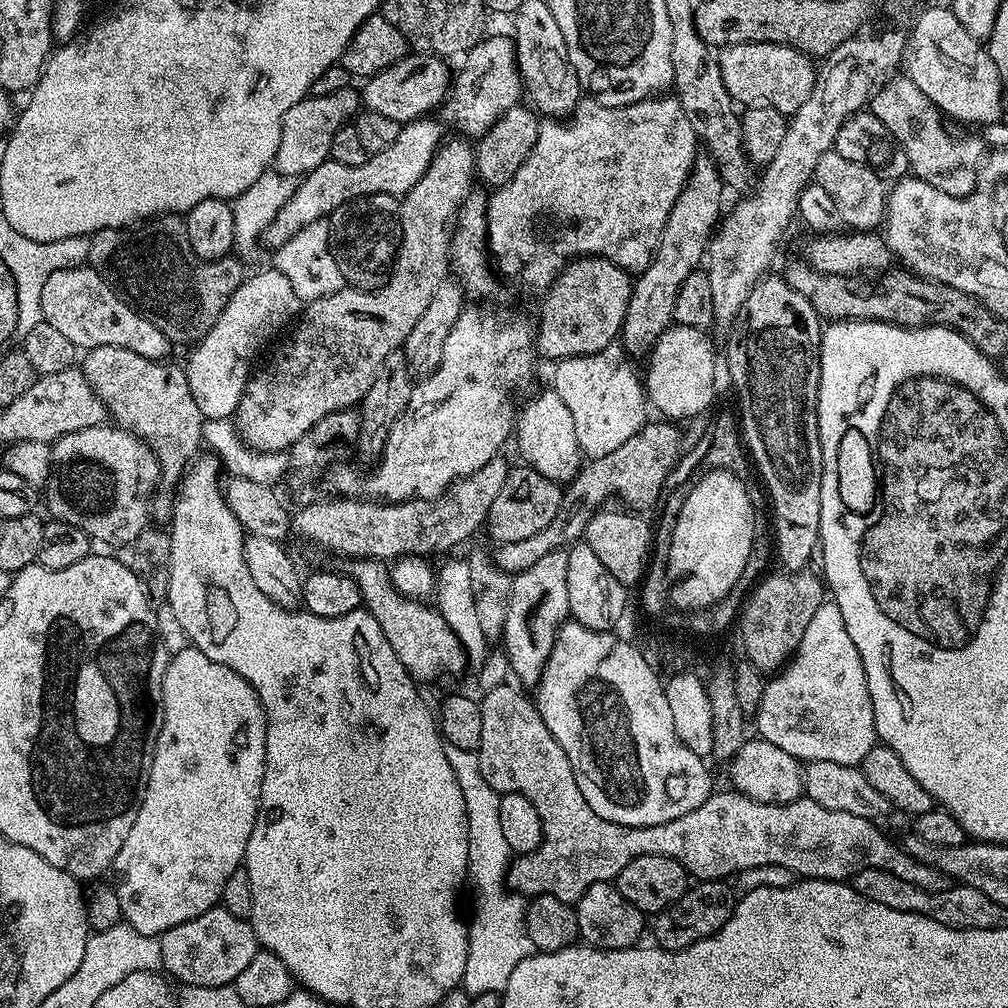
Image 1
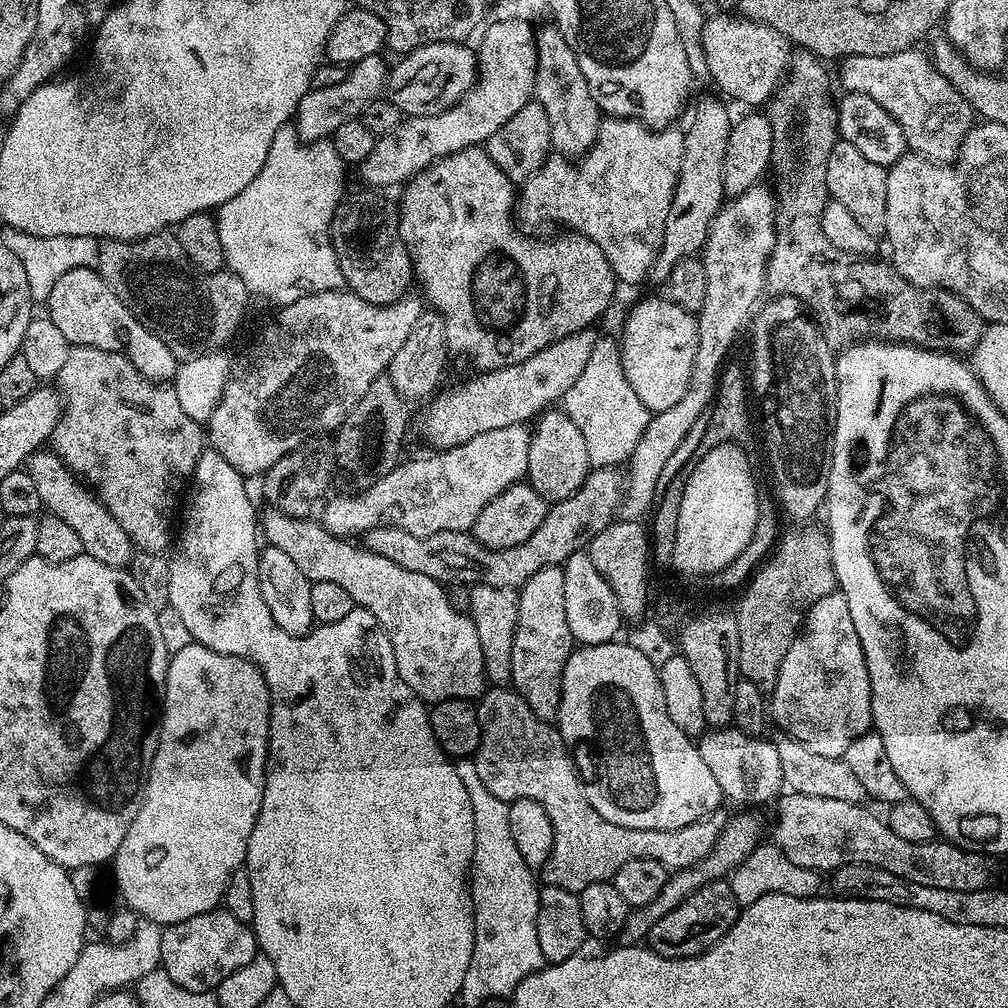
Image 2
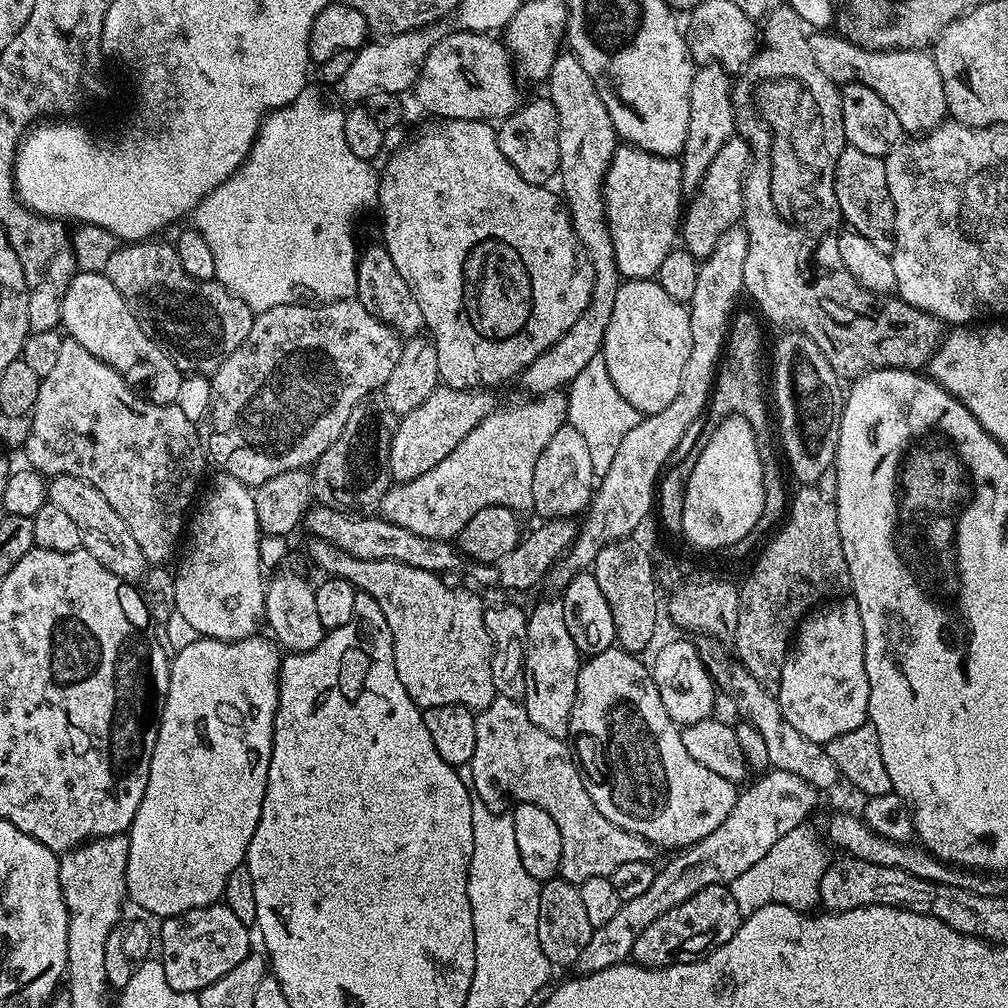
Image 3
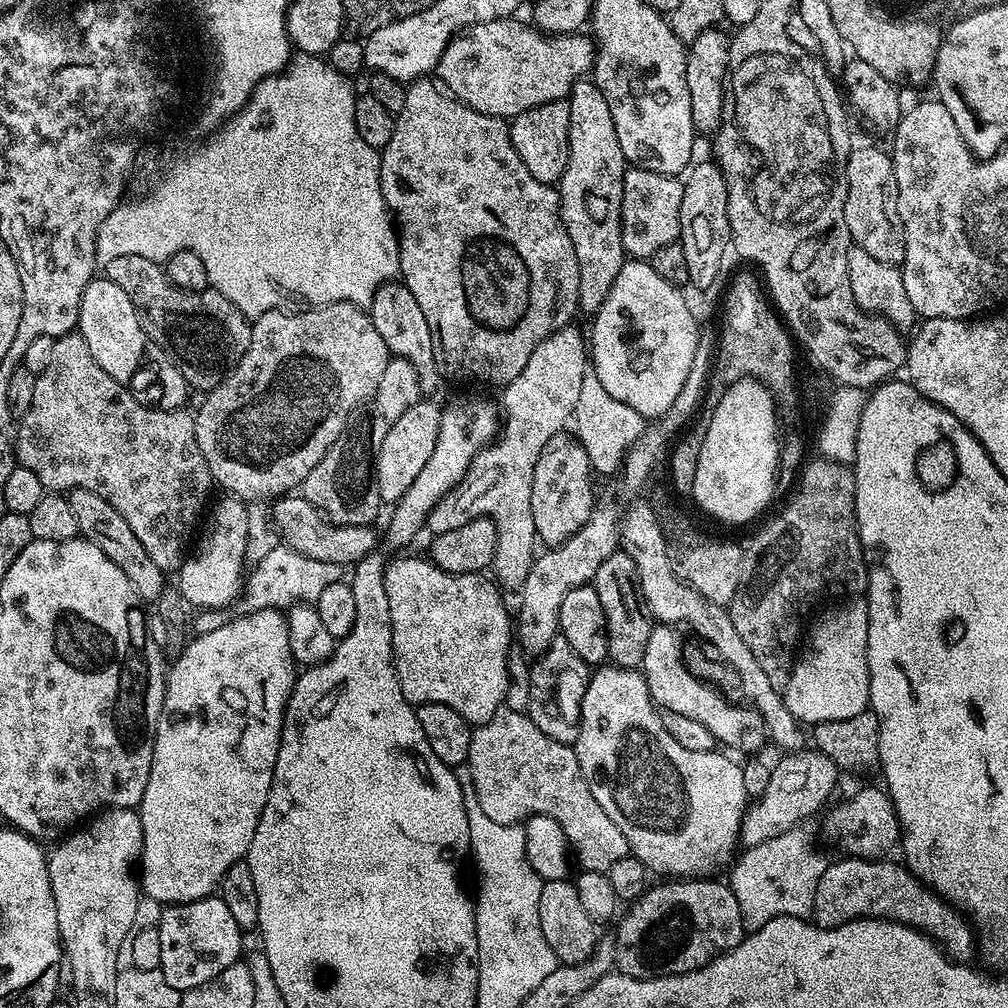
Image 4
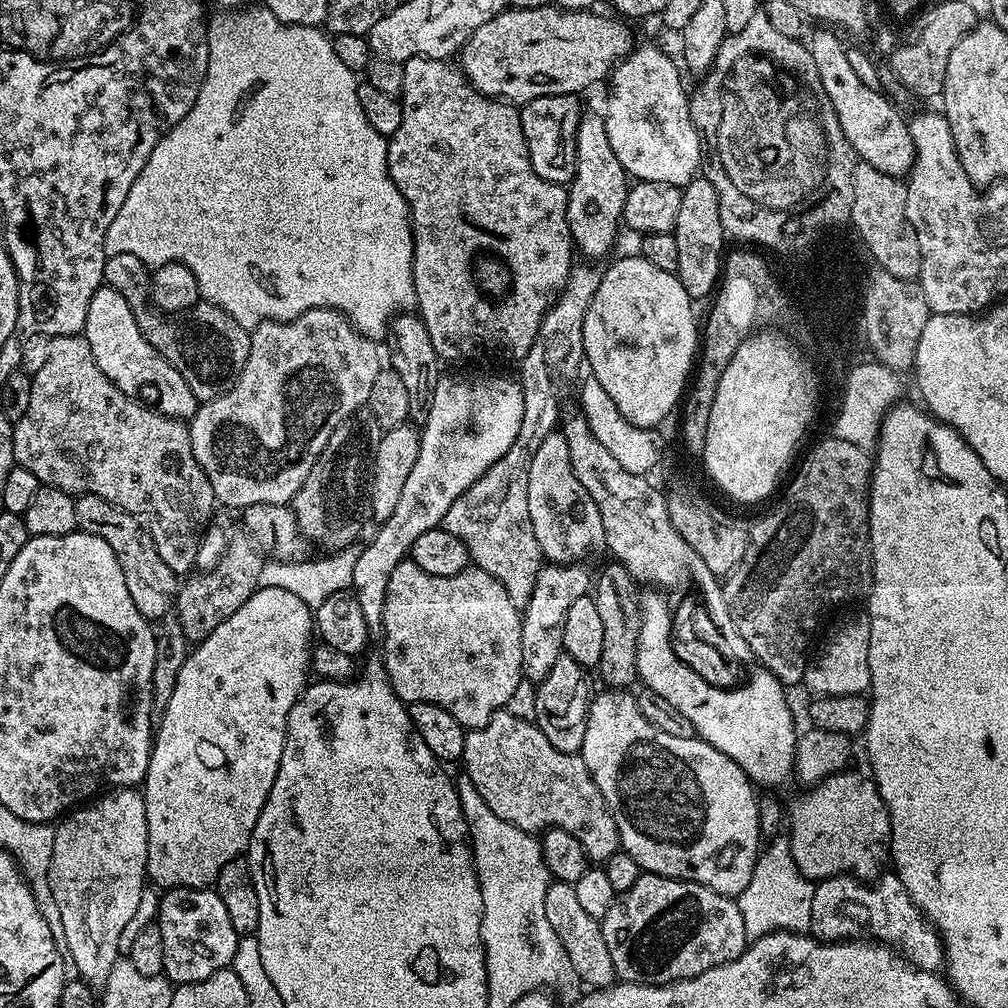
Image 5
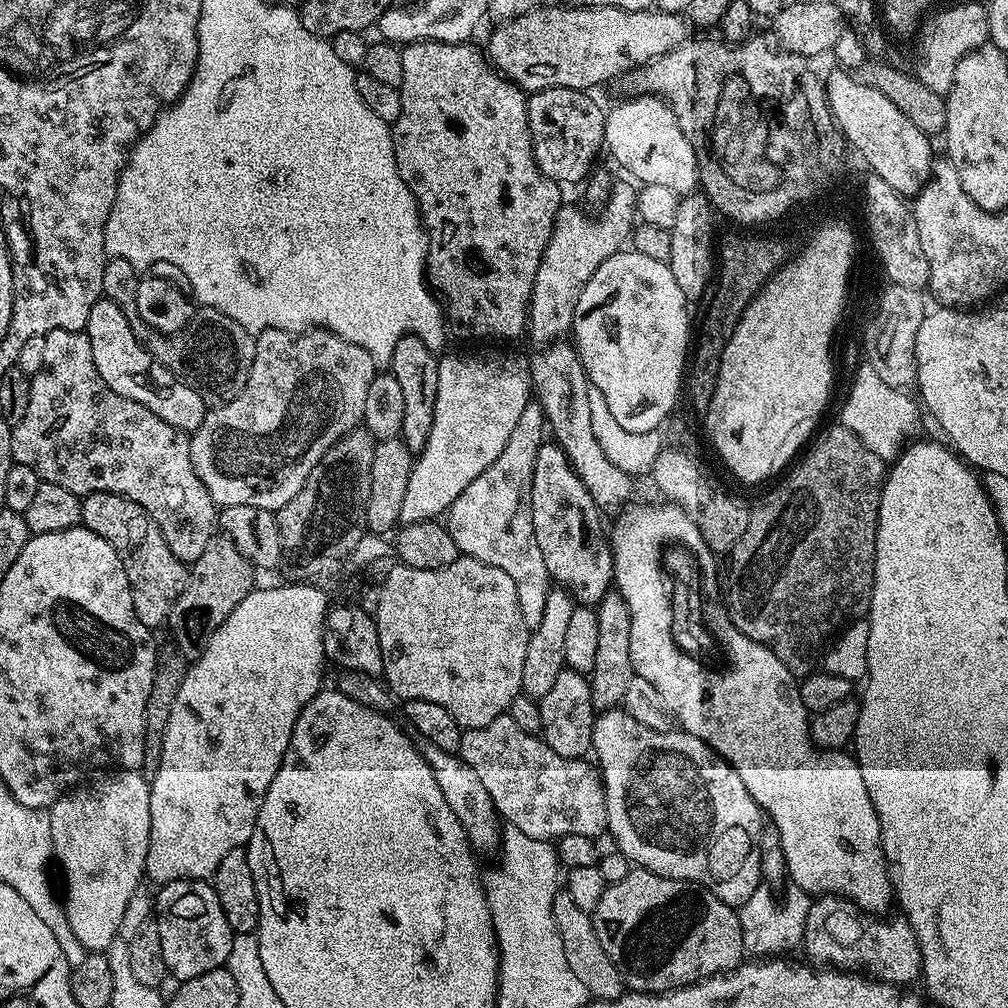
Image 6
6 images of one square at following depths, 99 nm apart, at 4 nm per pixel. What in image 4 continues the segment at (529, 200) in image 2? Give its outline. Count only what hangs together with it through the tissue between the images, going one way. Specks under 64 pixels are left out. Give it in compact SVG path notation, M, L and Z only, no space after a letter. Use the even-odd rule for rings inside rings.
M635 166L625 171L620 225L622 246L629 257L647 261L654 254L654 250L679 241L683 189L683 179L675 176L658 174L654 170Z

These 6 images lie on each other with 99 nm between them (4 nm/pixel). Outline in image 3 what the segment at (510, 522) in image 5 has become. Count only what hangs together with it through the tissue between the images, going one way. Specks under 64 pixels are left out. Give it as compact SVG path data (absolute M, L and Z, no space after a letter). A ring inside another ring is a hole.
M563 391L546 392L535 398L524 398L521 404L497 406L434 470L426 470L426 474L418 474L410 482L393 483L388 493L382 498L378 509L385 520L394 522L406 530L414 530L414 534L422 534L422 538L438 538L451 541L460 535L462 526L478 514L486 506L506 506L517 514L531 513L534 509L534 466L538 466L538 454L546 450L546 442L558 434L558 430L568 419L568 398Z

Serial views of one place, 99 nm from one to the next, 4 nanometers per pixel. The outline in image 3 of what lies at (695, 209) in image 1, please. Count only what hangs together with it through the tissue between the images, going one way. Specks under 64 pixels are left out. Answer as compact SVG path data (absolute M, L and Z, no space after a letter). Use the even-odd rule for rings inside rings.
M701 64L693 71L690 82L690 130L686 130L684 151L678 159L682 166L682 186L685 193L695 193L710 162L723 144L736 132L736 111L732 105L734 80L721 64Z

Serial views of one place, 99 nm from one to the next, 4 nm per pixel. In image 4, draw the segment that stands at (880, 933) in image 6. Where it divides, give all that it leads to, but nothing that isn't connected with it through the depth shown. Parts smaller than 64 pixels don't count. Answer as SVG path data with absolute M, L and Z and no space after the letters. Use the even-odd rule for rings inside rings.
M848 856L843 859L833 859L822 878L818 878L812 916L821 928L837 928L849 920L865 918L898 920L932 937L951 959L971 961L972 951L975 953L978 948L978 935L969 917L924 885L903 863L888 860L892 858L861 860L858 856Z

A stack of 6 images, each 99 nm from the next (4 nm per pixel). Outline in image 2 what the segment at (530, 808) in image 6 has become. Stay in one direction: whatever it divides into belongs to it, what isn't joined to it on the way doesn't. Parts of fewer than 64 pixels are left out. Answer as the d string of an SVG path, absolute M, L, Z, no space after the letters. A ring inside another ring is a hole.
M489 687L484 695L479 697L476 713L480 719L480 745L474 753L474 759L486 790L509 802L522 798L542 802L542 810L550 814L550 822L554 826L551 863L556 864L556 872L549 874L549 885L579 894L586 890L586 886L611 881L612 876L618 874L618 866L631 862L633 858L650 858L654 862L662 862L664 868L675 870L694 866L699 860L705 860L710 850L714 850L726 823L726 816L723 816L723 811L720 810L690 826L678 826L678 830L638 830L606 822L606 818L602 818L602 814L594 810L586 794L584 782L576 771L576 763L572 761L572 754L560 737L559 727L553 726L547 720L539 720L534 710L530 710L530 706L526 706L524 699L511 687Z

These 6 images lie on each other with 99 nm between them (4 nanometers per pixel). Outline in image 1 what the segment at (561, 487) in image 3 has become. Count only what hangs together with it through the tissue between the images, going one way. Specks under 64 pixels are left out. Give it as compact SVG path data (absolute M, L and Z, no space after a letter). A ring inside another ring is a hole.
M554 390L536 396L524 409L514 424L514 441L520 447L520 456L527 467L557 482L572 481L582 467L582 453L578 434L574 434L574 417L566 402Z

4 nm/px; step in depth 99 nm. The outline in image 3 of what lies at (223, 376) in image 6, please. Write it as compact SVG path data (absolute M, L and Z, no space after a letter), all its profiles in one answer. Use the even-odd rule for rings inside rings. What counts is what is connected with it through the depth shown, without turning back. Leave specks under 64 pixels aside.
M149 238L116 247L114 254L110 254L110 262L106 262L104 277L114 282L118 294L122 294L145 329L162 341L182 374L214 373L242 346L246 334L250 334L254 314L242 298L230 294L216 280L201 282L190 278L182 270L182 262L178 262L175 247L158 241Z

